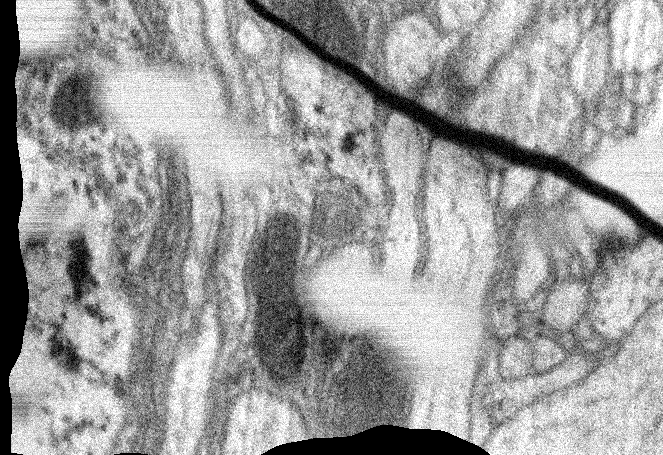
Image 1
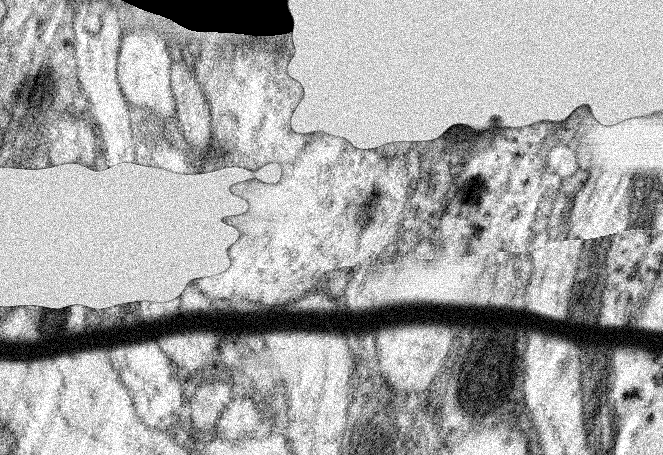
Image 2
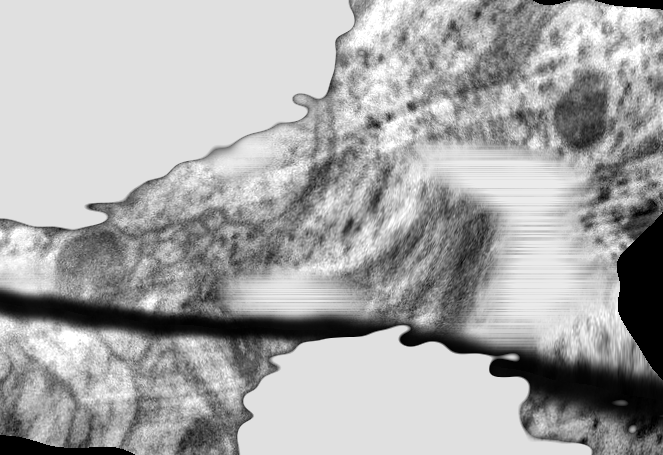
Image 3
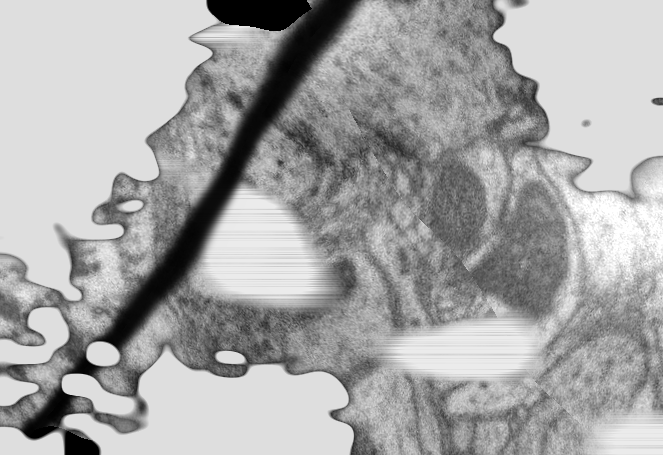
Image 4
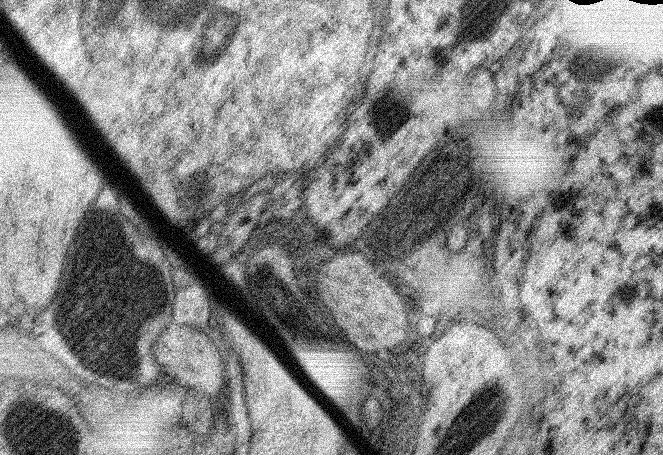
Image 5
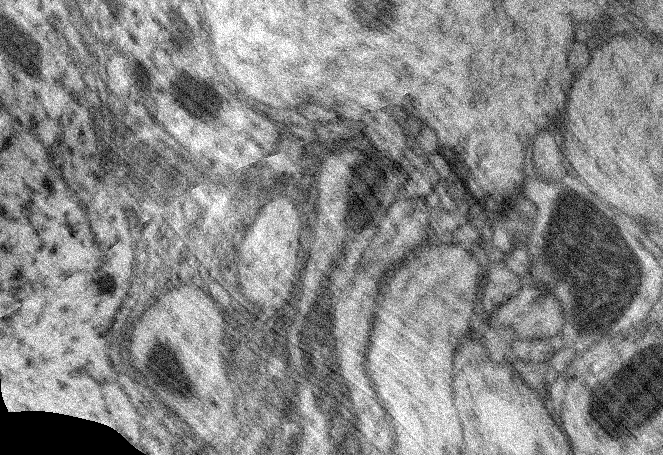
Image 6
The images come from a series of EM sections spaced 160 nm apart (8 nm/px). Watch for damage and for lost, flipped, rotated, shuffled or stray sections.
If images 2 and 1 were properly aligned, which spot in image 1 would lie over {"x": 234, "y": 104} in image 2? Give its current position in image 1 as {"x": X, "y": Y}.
{"x": 559, "y": 27}

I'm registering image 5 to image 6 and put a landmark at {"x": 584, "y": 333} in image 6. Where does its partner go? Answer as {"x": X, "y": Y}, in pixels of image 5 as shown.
{"x": 108, "y": 361}

